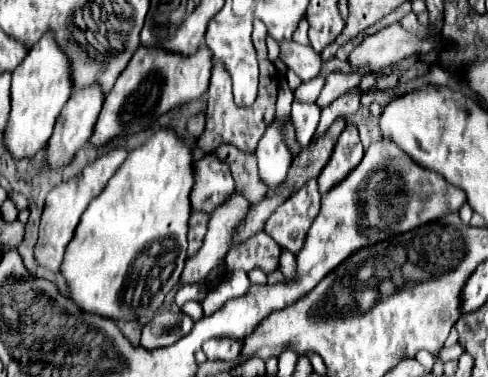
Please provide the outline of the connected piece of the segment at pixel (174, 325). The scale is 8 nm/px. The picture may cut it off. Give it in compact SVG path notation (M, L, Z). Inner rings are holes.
M160 311L152 317L150 323L142 327L142 337L140 337L140 347L152 351L152 349L162 349L168 345L174 345L180 341L180 337L188 335L192 329L192 319L188 315L174 313L174 311Z

